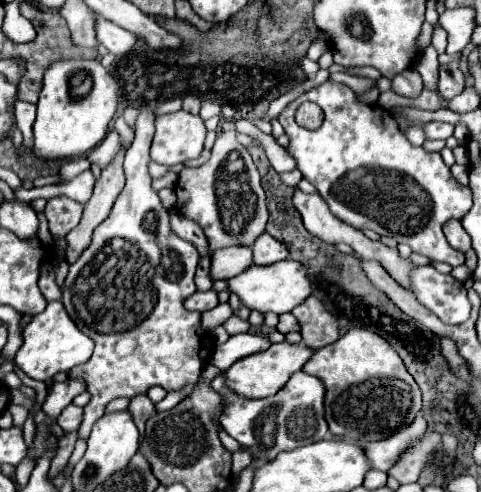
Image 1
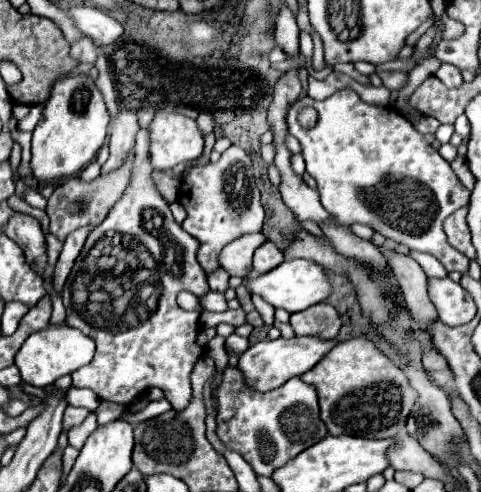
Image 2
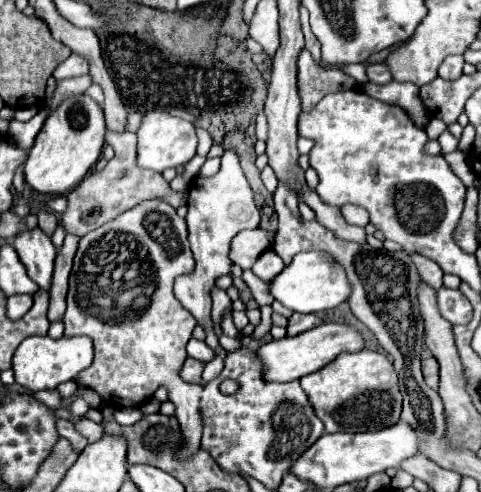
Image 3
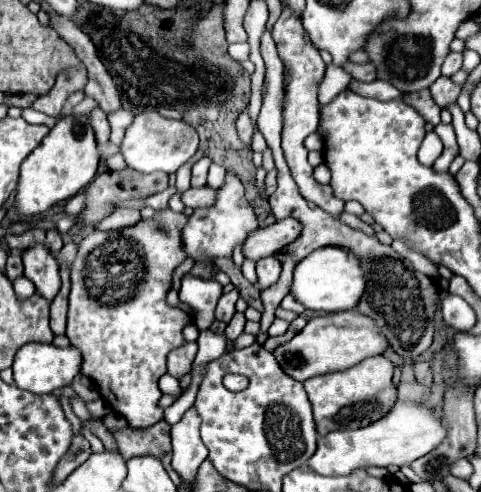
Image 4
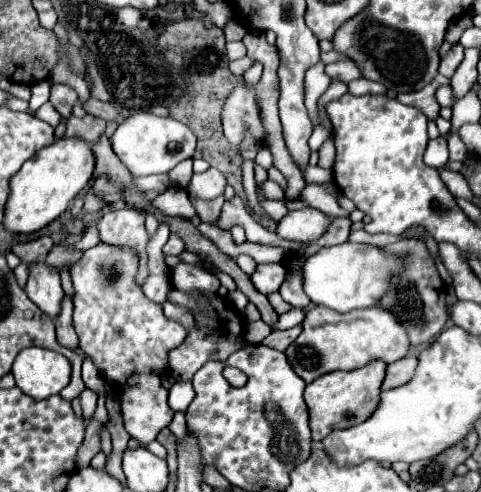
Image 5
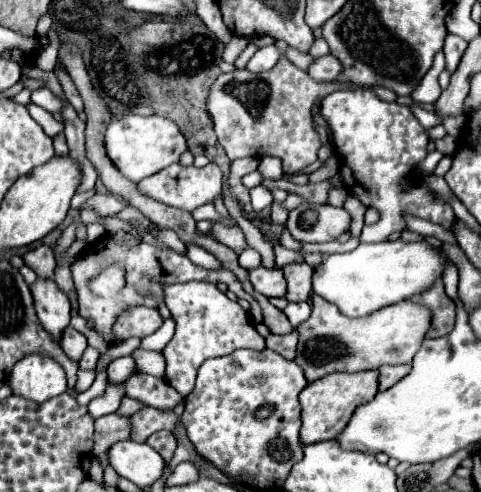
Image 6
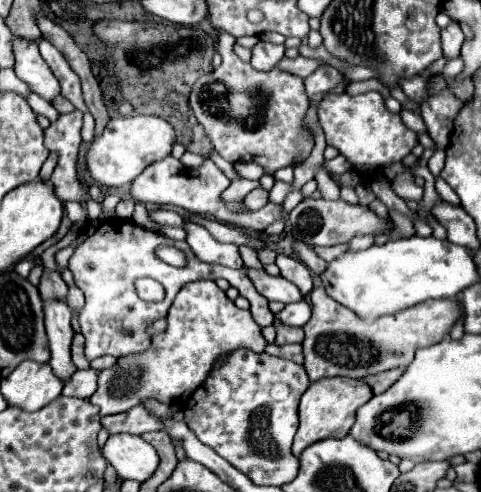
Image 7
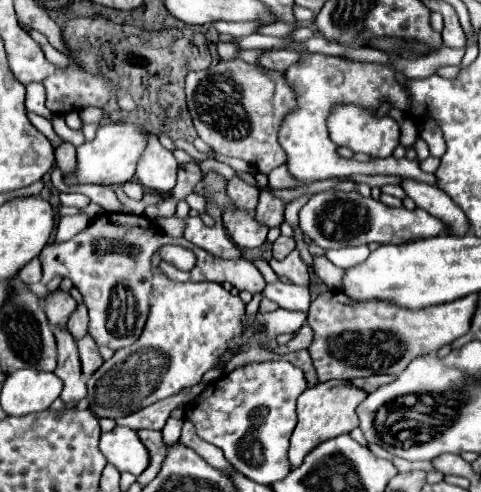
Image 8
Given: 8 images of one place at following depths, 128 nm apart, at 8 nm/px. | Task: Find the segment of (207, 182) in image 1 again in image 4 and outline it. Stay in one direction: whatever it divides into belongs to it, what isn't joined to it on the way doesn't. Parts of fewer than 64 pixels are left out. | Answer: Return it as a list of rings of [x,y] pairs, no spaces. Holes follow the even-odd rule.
[[[226,170],[224,184],[216,190],[216,202],[208,208],[194,210],[194,214],[188,218],[188,224],[182,230],[182,242],[184,242],[186,254],[194,260],[194,266],[188,274],[200,276],[202,280],[212,280],[214,274],[218,272],[216,258],[232,258],[234,248],[240,246],[246,240],[248,232],[256,228],[258,228],[258,220],[244,196],[244,186],[240,178],[232,174],[230,170]]]

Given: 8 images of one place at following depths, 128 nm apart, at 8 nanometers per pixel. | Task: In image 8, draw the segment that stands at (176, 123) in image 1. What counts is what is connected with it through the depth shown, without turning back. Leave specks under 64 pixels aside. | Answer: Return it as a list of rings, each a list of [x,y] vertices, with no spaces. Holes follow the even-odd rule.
[[[132,122],[104,124],[98,128],[96,138],[92,142],[84,142],[82,146],[76,148],[78,168],[72,176],[64,178],[64,182],[68,186],[72,184],[104,184],[104,186],[124,184],[134,178],[136,164],[146,146],[148,146],[148,136],[142,124],[132,124]]]

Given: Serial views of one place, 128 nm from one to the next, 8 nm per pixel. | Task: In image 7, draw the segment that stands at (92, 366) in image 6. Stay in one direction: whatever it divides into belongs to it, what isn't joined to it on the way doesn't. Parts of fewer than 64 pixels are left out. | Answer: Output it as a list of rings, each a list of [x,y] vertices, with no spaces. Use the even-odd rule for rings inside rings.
[[[120,218],[104,220],[96,228],[96,232],[74,250],[72,274],[74,274],[76,286],[80,286],[85,298],[85,305],[79,313],[78,320],[80,320],[80,332],[86,338],[84,354],[90,362],[104,354],[120,358],[120,356],[148,350],[150,338],[146,334],[146,328],[154,320],[166,316],[174,296],[188,282],[224,278],[230,282],[230,286],[234,286],[240,292],[240,296],[244,296],[250,302],[250,312],[258,326],[262,328],[270,326],[274,320],[274,314],[268,308],[268,300],[264,300],[264,296],[256,292],[252,282],[246,278],[244,270],[232,270],[232,268],[200,262],[186,242],[174,242],[166,236],[148,232],[132,220],[120,220]],[[158,246],[176,246],[178,250],[182,250],[186,254],[186,266],[176,268],[162,262],[154,254]],[[142,276],[154,278],[164,286],[166,298],[162,302],[142,302],[138,298],[134,290],[134,282]]]

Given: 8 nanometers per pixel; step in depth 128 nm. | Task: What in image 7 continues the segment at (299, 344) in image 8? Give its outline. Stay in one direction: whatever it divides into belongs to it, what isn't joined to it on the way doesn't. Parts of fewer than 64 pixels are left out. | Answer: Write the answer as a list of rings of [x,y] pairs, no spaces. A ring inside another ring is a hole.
[[[274,320],[274,328],[276,328],[276,344],[288,344],[288,342],[302,342],[304,340],[304,332],[302,328],[288,328],[286,324],[280,324],[280,320]]]

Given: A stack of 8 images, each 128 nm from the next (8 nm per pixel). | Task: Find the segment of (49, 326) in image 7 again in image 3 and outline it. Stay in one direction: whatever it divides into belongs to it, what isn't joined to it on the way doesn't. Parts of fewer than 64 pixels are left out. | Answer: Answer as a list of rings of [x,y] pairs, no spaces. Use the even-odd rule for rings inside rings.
[[[40,228],[34,230],[22,230],[12,240],[14,250],[18,252],[20,260],[24,262],[28,276],[44,290],[48,290],[54,270],[54,258],[56,248],[52,246],[50,238],[40,232]]]

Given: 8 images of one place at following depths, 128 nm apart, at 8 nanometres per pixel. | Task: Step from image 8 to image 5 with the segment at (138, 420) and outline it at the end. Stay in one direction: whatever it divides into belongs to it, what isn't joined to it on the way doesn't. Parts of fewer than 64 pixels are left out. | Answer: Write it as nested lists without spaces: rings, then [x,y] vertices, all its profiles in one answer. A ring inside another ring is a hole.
[[[90,420],[86,426],[86,436],[84,442],[80,444],[80,452],[76,456],[76,468],[86,468],[90,464],[90,460],[100,452],[100,428],[102,424],[98,420]]]

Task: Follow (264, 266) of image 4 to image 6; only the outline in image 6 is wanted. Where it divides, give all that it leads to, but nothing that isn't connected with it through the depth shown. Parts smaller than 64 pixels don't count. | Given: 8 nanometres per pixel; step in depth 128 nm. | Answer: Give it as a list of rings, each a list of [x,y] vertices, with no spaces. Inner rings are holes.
[[[258,266],[254,270],[250,270],[250,282],[254,286],[256,292],[264,294],[266,298],[272,296],[284,296],[286,292],[286,280],[284,280],[284,272],[278,268],[264,268]]]

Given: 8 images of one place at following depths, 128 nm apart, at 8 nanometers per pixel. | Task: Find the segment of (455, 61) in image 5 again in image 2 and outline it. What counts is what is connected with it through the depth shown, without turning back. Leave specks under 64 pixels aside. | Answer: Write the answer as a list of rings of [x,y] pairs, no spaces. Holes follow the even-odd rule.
[[[442,64],[440,70],[436,72],[436,78],[438,78],[444,86],[448,86],[448,88],[458,88],[458,86],[462,84],[462,74],[460,74],[460,70],[458,70],[456,66],[452,66],[452,64]]]

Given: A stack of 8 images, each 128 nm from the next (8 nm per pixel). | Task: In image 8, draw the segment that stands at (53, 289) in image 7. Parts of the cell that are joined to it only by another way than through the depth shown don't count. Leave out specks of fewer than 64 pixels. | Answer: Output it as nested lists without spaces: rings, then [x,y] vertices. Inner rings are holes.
[[[54,290],[44,298],[46,316],[56,326],[64,326],[74,308],[76,308],[76,300],[64,290]]]

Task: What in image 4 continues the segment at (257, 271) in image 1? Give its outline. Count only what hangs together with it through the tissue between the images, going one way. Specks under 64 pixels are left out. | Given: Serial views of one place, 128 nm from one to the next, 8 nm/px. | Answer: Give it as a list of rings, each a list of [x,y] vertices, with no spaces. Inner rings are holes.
[[[326,246],[326,248],[314,250],[302,262],[296,264],[292,284],[290,284],[290,294],[296,296],[296,300],[304,304],[306,310],[340,312],[340,310],[350,310],[358,304],[364,292],[364,284],[366,280],[358,258],[344,248]]]

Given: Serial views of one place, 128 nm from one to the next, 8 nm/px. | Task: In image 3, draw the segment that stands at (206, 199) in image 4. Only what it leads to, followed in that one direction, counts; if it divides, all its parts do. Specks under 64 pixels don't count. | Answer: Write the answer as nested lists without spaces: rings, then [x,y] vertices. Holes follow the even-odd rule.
[[[108,132],[106,134],[106,142],[110,146],[114,146],[114,152],[116,152],[114,158],[106,164],[104,170],[90,172],[66,196],[68,208],[62,214],[62,218],[60,218],[60,224],[66,230],[66,234],[84,236],[90,230],[100,228],[108,220],[114,220],[120,212],[126,212],[126,210],[134,208],[142,200],[160,198],[160,200],[168,202],[172,208],[178,208],[178,206],[186,204],[186,192],[174,192],[160,172],[144,170],[144,168],[140,168],[136,164],[136,134],[132,134],[132,132],[124,132],[124,134],[112,134],[112,132]]]

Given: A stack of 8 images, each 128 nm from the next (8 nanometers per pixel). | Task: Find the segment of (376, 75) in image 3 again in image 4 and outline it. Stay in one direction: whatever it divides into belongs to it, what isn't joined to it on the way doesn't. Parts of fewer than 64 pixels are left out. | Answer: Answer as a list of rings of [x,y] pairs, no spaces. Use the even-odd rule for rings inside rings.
[[[346,62],[344,70],[350,72],[350,76],[356,78],[356,80],[360,80],[360,82],[374,82],[376,80],[376,66],[372,62],[366,62],[366,64]]]

